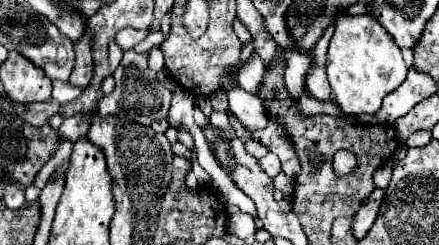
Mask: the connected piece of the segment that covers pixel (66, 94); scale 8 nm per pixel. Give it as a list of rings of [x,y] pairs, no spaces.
[[[53,81],[53,99],[67,105],[71,101],[75,101],[77,97],[81,97],[85,93],[85,89],[75,87],[71,83],[61,83],[61,81]]]

